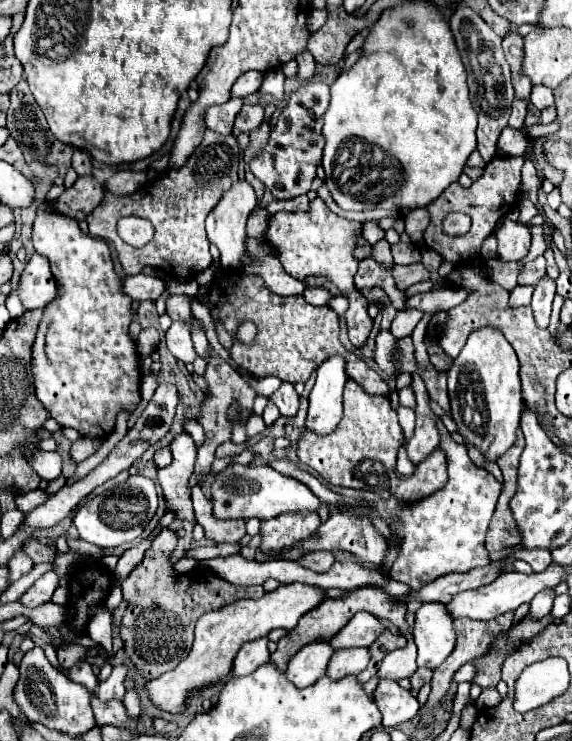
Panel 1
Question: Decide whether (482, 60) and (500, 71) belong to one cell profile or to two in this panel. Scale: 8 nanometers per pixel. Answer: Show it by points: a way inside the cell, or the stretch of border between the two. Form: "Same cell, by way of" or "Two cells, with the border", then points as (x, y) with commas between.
Same cell, by way of (491, 67)

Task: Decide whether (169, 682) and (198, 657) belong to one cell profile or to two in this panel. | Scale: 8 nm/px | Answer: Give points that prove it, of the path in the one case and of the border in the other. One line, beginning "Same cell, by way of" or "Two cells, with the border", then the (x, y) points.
Same cell, by way of (186, 674)

